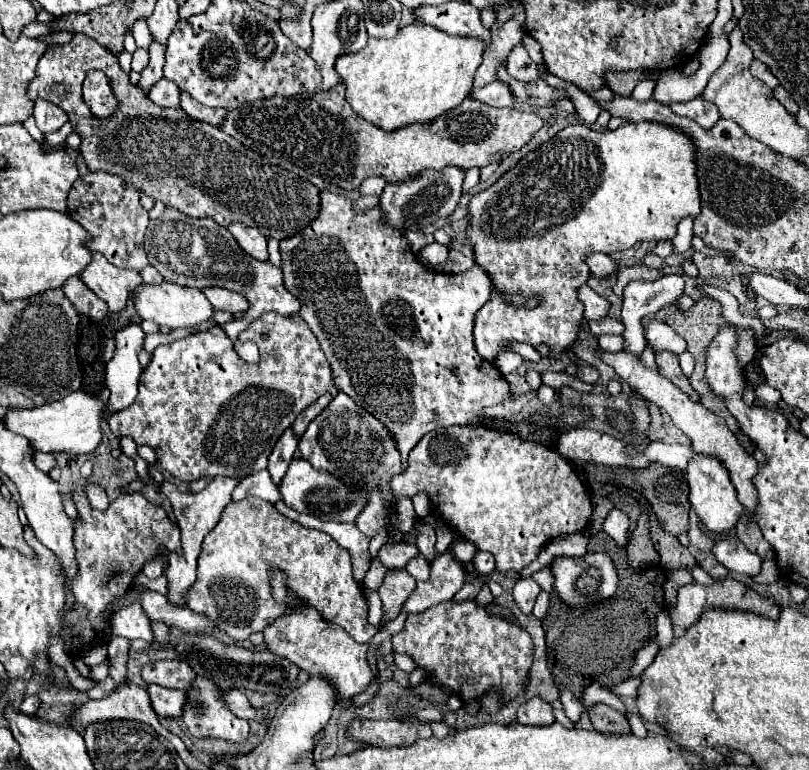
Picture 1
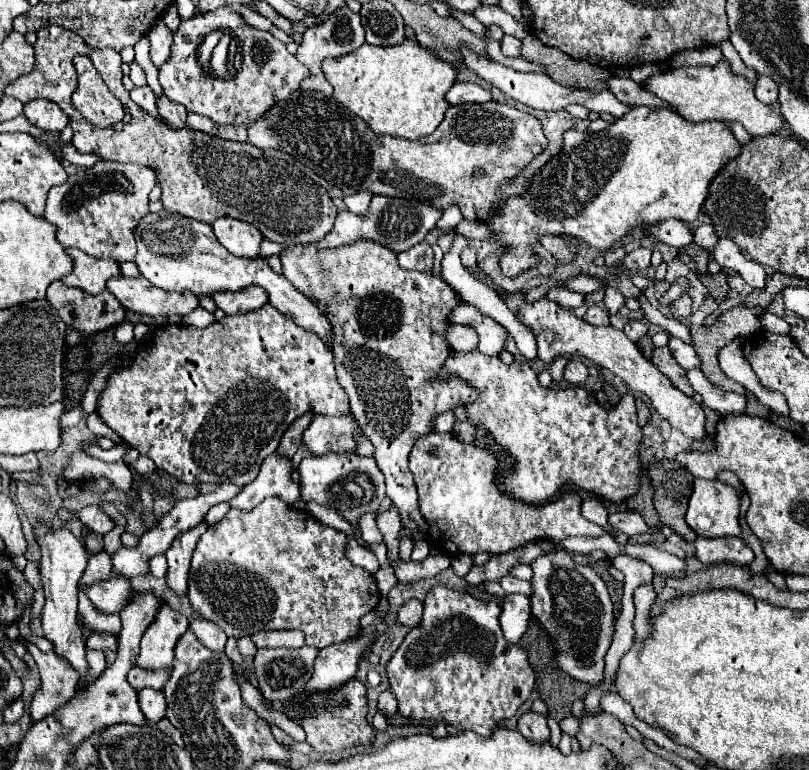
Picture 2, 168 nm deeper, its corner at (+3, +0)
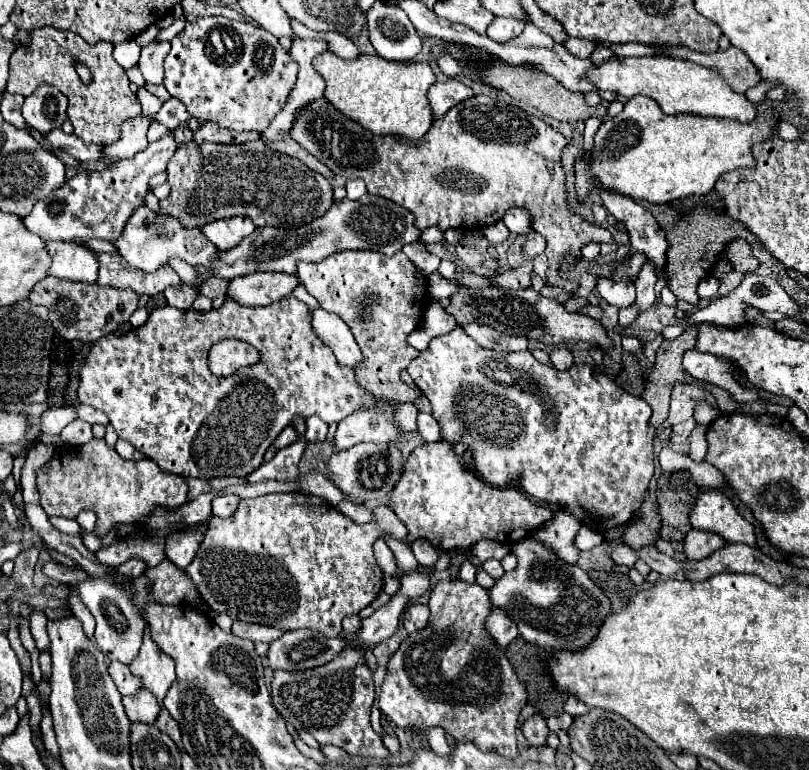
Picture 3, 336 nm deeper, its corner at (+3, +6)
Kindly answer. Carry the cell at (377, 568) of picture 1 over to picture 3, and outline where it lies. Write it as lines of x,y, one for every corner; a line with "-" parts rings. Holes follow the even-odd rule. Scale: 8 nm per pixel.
356,444
344,452
336,452
328,466
332,470
332,482
348,496
356,500
378,500
388,496
396,486
404,470
402,450
396,444

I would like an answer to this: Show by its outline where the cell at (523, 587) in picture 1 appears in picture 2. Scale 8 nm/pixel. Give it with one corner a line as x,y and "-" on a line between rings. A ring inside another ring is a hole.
506,594
504,596
500,626
504,630
504,636
510,642
518,642
522,638
530,616
532,616
532,608
530,608
530,598
526,594

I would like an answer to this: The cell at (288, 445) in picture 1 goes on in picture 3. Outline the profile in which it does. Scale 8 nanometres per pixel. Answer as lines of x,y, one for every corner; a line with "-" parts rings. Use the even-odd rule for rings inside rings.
234,494
216,496
212,500
212,516
228,518
228,516
232,516
236,512
236,504
238,504
238,496
234,496

